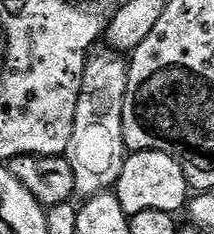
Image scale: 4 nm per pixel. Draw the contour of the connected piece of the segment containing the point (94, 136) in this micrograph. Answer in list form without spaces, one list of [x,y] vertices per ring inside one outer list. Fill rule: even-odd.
[[[109,48],[103,49],[103,54],[99,52],[91,53],[86,67],[84,68],[84,76],[82,77],[82,87],[80,88],[80,100],[76,100],[76,120],[72,124],[72,140],[68,144],[68,148],[65,152],[65,158],[68,160],[68,164],[72,164],[72,176],[76,179],[74,185],[74,193],[79,199],[85,200],[88,198],[95,198],[98,194],[104,194],[113,191],[117,187],[120,180],[120,172],[124,172],[124,164],[126,163],[127,148],[126,141],[124,140],[124,96],[128,92],[128,72],[130,71],[130,63],[119,51]]]

